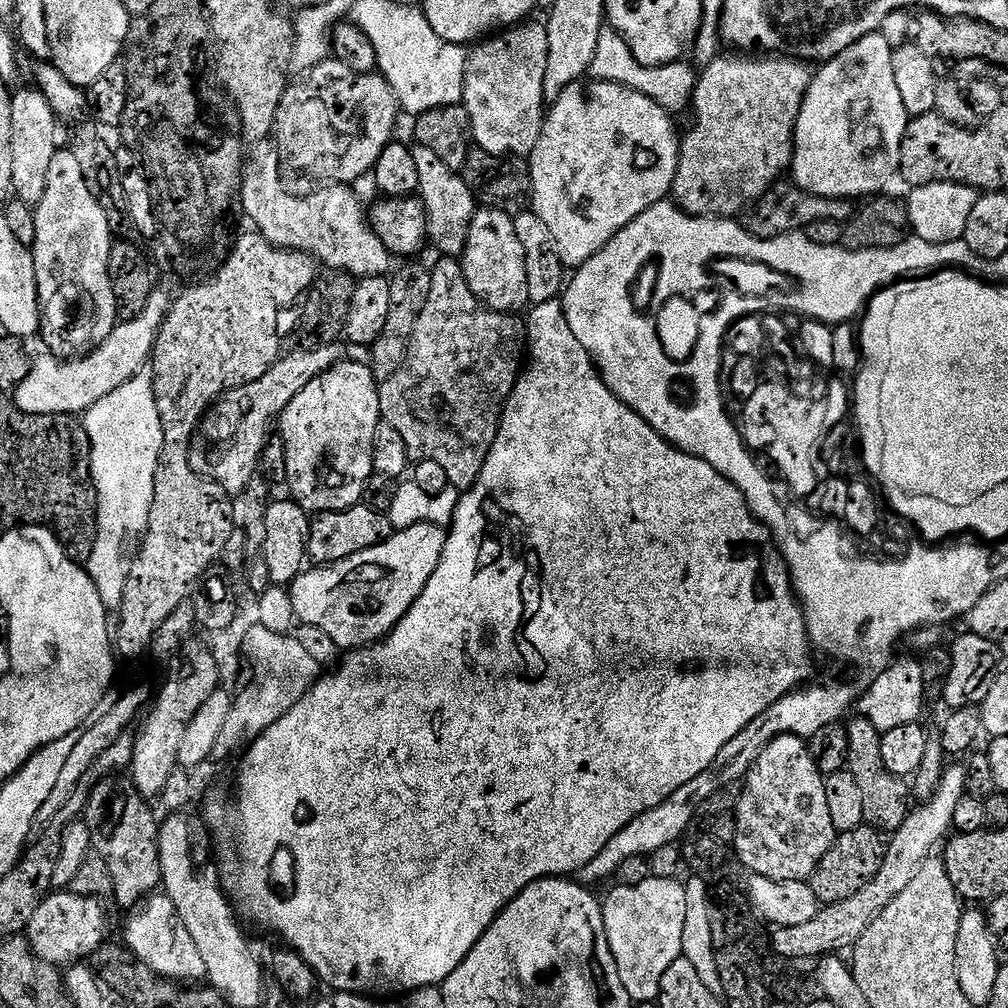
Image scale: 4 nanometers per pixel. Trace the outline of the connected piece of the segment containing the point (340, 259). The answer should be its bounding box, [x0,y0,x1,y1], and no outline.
[240,147,394,280]

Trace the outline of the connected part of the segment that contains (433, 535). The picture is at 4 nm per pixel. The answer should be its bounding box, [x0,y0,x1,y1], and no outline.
[290,524,448,650]

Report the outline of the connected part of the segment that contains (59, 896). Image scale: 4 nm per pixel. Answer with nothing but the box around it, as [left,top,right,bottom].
[26,890,108,966]

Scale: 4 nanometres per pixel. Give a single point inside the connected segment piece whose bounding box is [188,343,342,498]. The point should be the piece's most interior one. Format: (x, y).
(226, 449)

